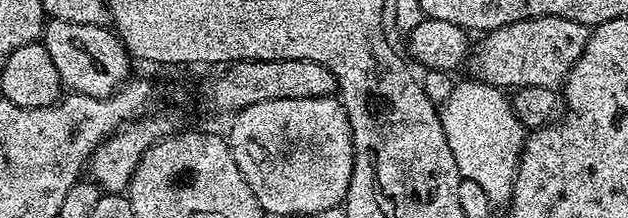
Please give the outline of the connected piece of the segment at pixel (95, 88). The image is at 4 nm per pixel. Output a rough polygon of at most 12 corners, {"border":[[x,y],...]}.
{"border":[[51,19],[42,44],[61,85],[108,98],[129,81],[111,29]]}

